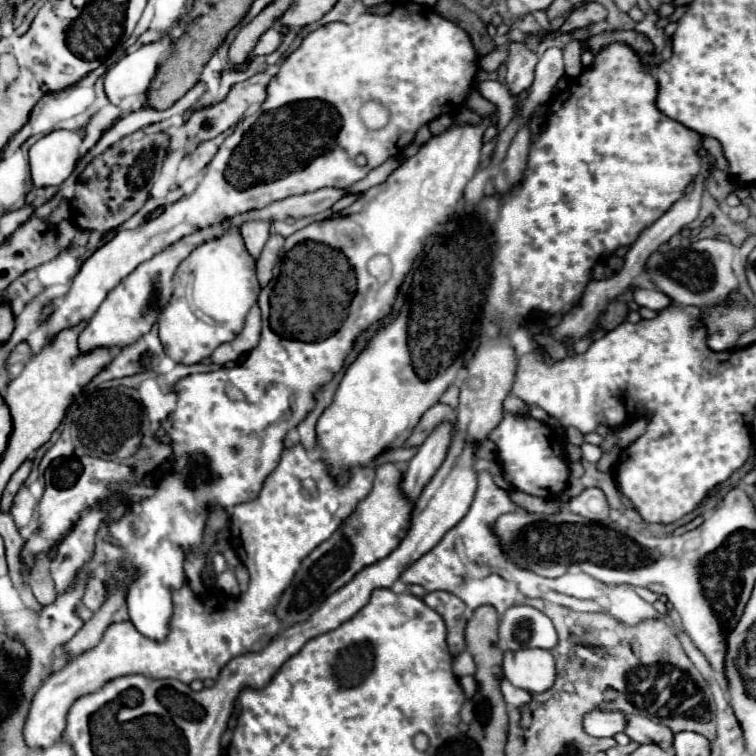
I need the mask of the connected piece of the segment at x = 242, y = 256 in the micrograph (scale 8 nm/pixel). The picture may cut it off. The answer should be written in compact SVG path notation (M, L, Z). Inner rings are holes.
M231 229L223 237L215 241L203 243L197 251L193 251L184 259L178 267L175 275L175 293L169 301L169 305L159 315L159 337L165 347L165 353L183 365L193 365L203 359L207 359L221 343L233 341L235 335L241 331L245 315L253 303L257 303L257 295L261 291L257 283L255 263L249 259L249 253L243 249L243 243L239 239L239 231Z

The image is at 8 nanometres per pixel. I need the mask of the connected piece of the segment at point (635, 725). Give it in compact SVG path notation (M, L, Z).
M625 715L629 719L629 727L625 729L625 733L637 741L639 745L645 745L645 743L653 743L653 745L659 745L661 749L669 749L673 747L673 737L675 733L667 727L667 725L661 725L661 723L655 723L647 717L639 717L639 715Z

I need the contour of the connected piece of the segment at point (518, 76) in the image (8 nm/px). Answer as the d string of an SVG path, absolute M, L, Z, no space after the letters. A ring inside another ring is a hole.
M509 41L507 43L509 57L505 61L505 87L513 97L519 97L523 89L529 89L535 77L537 53L527 47L523 41Z

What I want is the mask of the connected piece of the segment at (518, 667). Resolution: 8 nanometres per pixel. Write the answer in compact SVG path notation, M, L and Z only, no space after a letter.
M525 649L525 651L507 651L505 659L503 659L503 673L505 679L509 683L513 683L519 689L525 689L529 693L545 693L553 687L555 683L555 659L549 651L541 651L541 649Z

